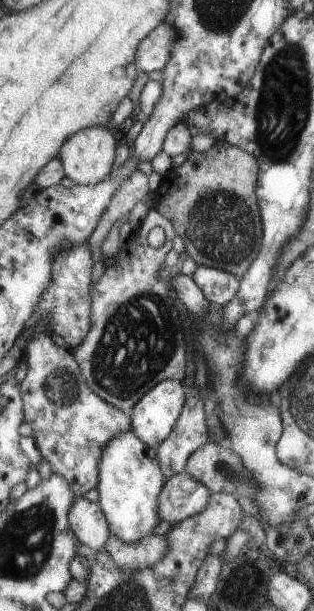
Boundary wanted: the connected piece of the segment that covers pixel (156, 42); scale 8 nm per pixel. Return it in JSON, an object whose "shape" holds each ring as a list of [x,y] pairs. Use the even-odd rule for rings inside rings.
{"shape":[[[166,23],[160,24],[154,31],[151,31],[146,39],[140,42],[138,54],[136,54],[136,65],[139,71],[145,74],[150,71],[163,71],[178,38],[179,30]]]}

